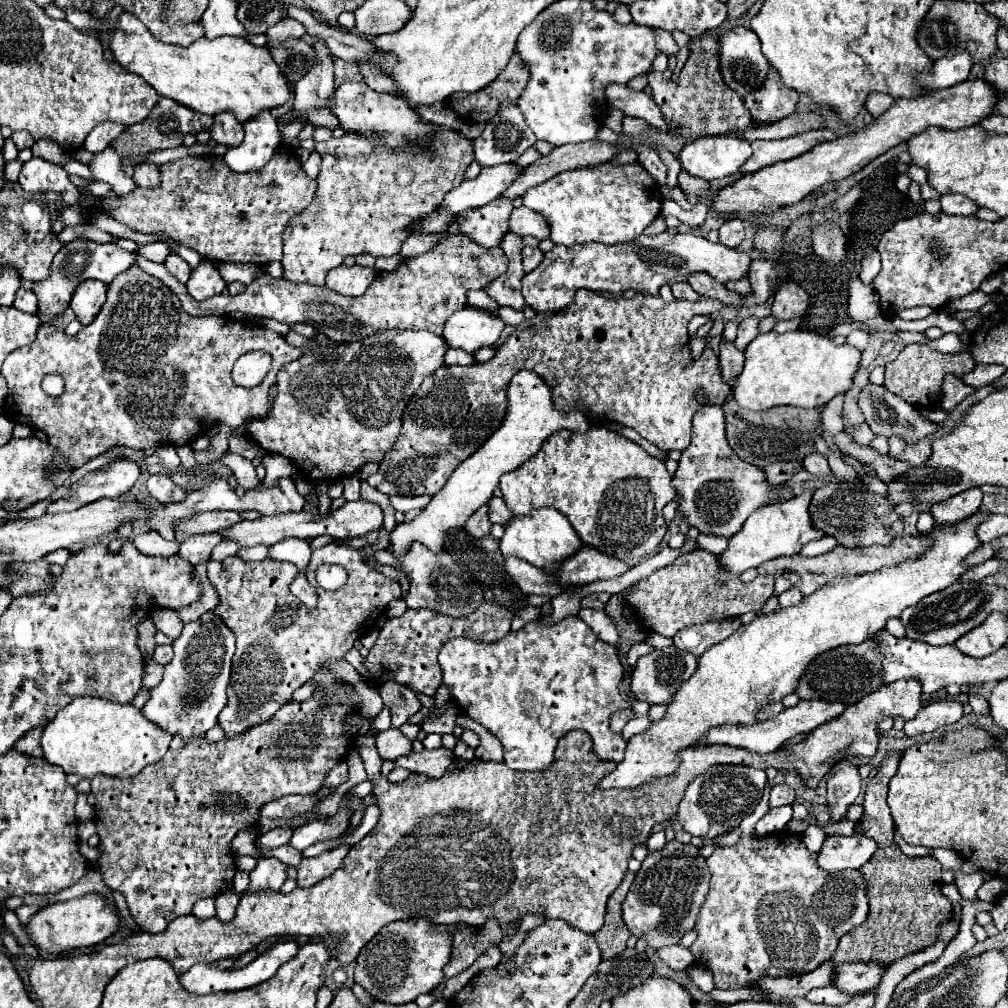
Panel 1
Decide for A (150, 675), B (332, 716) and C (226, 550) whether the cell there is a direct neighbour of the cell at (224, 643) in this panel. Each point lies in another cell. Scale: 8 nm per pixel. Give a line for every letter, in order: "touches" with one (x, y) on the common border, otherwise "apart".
A: touches (160, 680)
B: touches (187, 738)
C: apart

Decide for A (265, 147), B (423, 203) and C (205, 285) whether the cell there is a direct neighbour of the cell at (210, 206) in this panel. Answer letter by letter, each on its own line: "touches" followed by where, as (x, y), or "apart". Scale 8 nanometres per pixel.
A: touches (249, 170)
B: touches (296, 214)
C: touches (209, 260)

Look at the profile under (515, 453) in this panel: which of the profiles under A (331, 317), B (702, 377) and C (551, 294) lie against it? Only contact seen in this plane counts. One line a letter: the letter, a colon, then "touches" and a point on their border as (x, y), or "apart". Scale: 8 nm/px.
A: apart
B: touches (504, 414)
C: apart

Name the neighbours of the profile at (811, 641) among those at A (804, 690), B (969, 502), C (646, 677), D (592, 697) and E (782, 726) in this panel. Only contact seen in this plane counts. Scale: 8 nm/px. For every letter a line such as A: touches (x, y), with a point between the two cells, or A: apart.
A: touches (827, 651)
B: touches (960, 520)
C: touches (683, 681)
D: touches (624, 754)
E: touches (723, 725)

